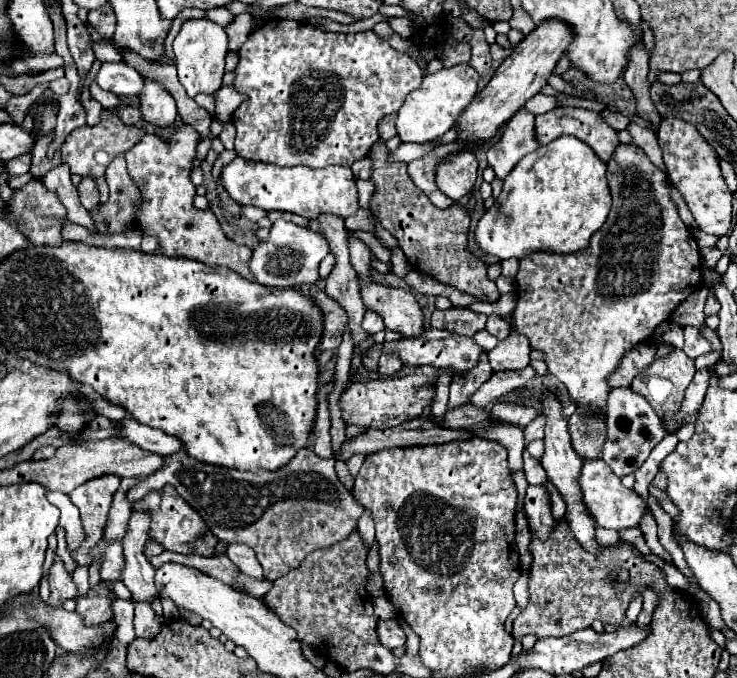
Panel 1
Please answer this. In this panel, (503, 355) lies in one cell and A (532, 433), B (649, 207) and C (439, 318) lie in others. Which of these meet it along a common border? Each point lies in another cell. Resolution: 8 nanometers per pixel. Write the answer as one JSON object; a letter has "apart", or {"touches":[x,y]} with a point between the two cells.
{"A":"apart","B":{"touches":[524,336]},"C":"apart"}

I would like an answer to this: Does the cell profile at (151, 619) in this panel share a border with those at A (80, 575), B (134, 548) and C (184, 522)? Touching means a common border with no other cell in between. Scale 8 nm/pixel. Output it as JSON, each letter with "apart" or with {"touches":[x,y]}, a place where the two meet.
{"A":"apart","B":{"touches":[143,602]},"C":"apart"}

